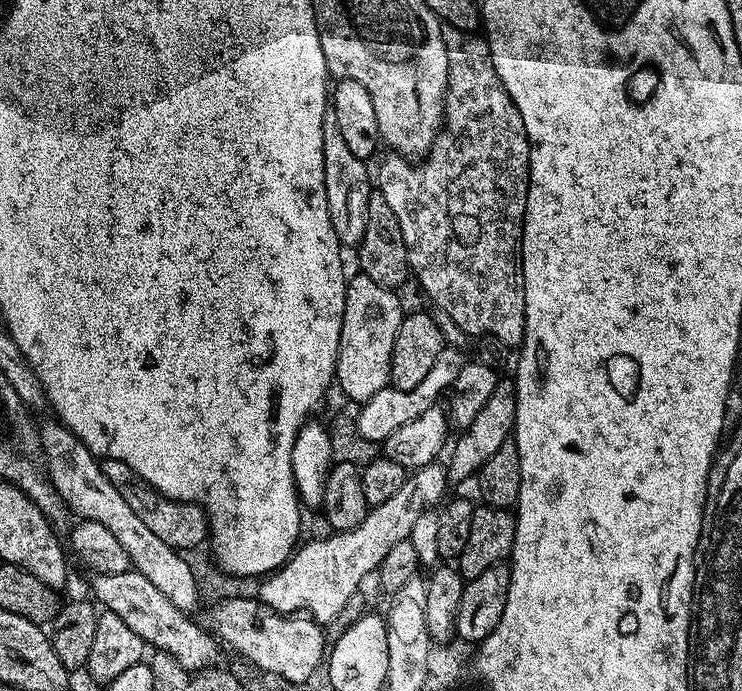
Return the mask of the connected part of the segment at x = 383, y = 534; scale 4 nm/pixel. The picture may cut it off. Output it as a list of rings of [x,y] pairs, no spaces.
[[[438,462],[427,464],[426,467],[415,469],[404,481],[402,487],[393,497],[388,498],[386,502],[373,505],[366,518],[358,526],[350,531],[334,532],[326,538],[320,538],[307,544],[303,543],[291,559],[282,567],[277,568],[275,572],[263,577],[258,593],[259,599],[269,608],[275,608],[276,611],[285,614],[307,614],[311,619],[317,622],[325,622],[331,616],[341,615],[345,611],[350,596],[355,592],[361,591],[364,579],[368,572],[375,573],[386,554],[390,552],[400,542],[411,537],[414,523],[428,509],[437,507],[444,499],[446,486],[449,487],[447,478],[447,469]]]

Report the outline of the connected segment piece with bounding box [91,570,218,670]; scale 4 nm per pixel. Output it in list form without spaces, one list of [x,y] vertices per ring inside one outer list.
[[[135,570],[118,574],[101,572],[91,578],[91,595],[100,604],[104,603],[107,611],[118,614],[118,618],[122,618],[122,622],[126,622],[134,634],[144,639],[145,645],[152,647],[153,644],[153,649],[167,652],[189,670],[204,670],[211,665],[208,663],[216,656],[217,637],[207,627],[199,628],[189,613],[178,610],[178,606],[174,606],[174,602],[170,602],[170,598],[166,598],[166,594],[162,594],[154,582],[150,582],[150,578]]]

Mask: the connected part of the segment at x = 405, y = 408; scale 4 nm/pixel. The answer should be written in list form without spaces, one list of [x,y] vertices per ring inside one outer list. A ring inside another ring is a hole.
[[[445,346],[441,354],[438,354],[433,369],[422,378],[422,382],[418,382],[414,390],[402,391],[401,388],[394,388],[389,384],[365,401],[358,418],[356,416],[357,433],[370,442],[383,443],[394,430],[400,429],[406,422],[413,421],[419,414],[433,407],[439,401],[437,399],[440,394],[447,393],[461,373],[466,358],[462,356],[460,350],[456,346]]]

